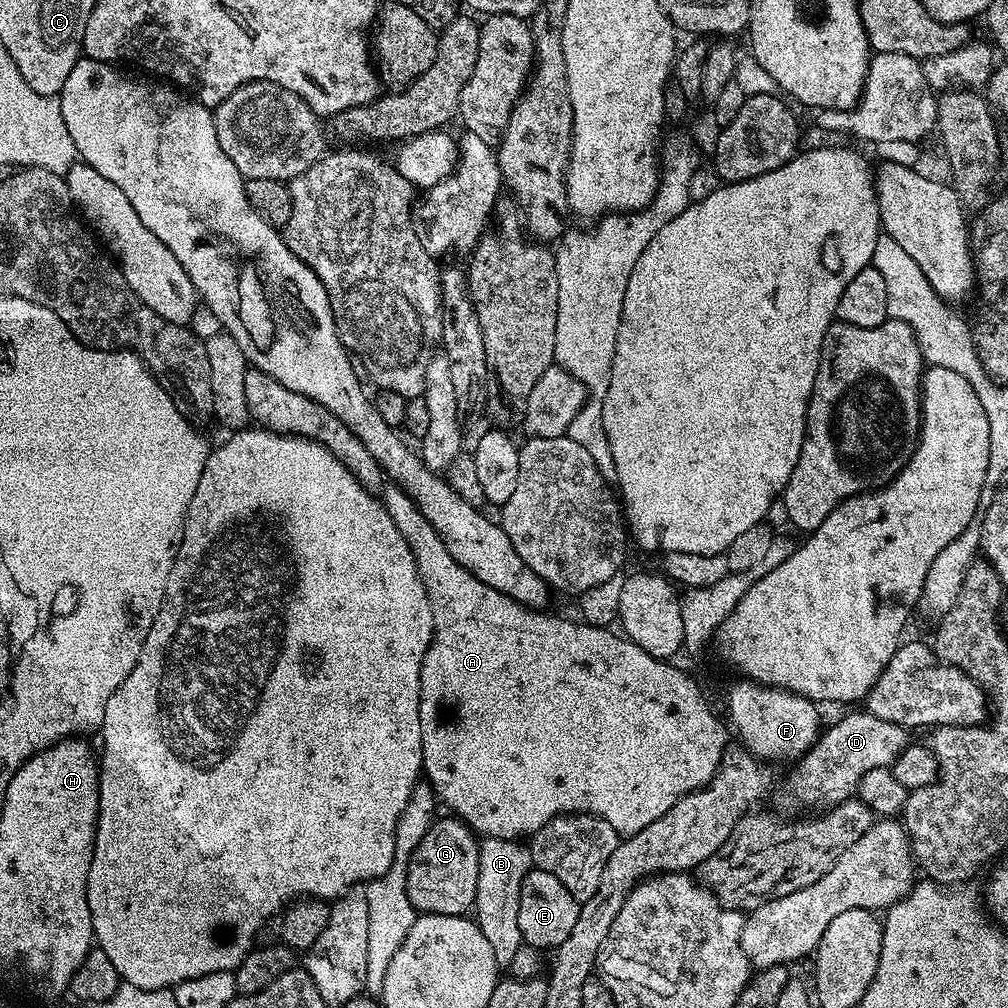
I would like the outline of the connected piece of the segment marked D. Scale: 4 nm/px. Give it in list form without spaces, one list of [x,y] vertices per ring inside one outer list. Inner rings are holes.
[[[866,710],[852,712],[821,731],[816,743],[792,766],[784,792],[796,804],[817,804],[817,809],[827,810],[849,799],[859,789],[866,770],[889,767],[909,743],[908,736],[906,729],[894,722],[874,718]]]

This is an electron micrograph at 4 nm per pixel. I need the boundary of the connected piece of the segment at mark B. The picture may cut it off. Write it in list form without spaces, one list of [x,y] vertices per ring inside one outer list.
[[[489,836],[480,840],[474,919],[486,942],[490,942],[490,950],[494,950],[497,965],[506,966],[511,962],[518,946],[524,943],[522,930],[518,930],[518,902],[522,894],[522,882],[533,867],[532,849],[527,843]]]

